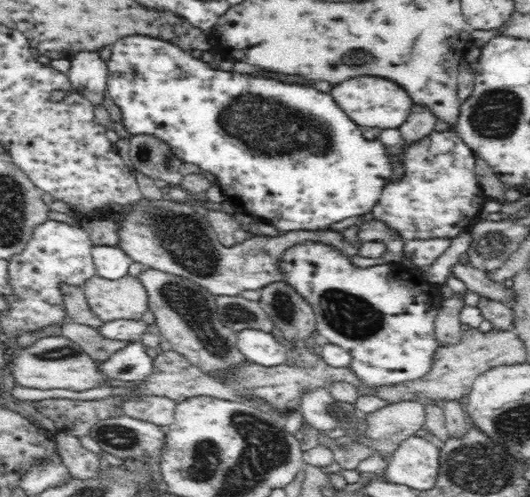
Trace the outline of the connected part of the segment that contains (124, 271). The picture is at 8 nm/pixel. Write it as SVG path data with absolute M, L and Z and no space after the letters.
M94 246L92 255L97 275L108 280L116 280L126 276L128 274L128 266L133 262L117 246Z

